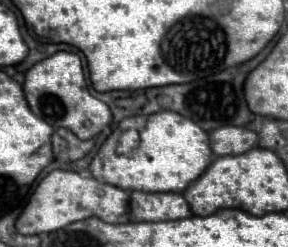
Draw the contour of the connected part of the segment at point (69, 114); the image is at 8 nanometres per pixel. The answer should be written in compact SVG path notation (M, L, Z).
M56 52L54 56L34 64L26 74L24 96L38 118L46 120L54 128L70 128L78 138L92 138L100 134L104 126L112 124L110 108L88 92L82 62L74 52Z

